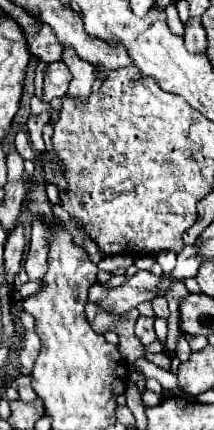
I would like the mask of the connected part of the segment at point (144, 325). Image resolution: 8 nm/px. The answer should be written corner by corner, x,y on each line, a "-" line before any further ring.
143,317
139,318
136,323
135,334
136,337
140,339
140,343
142,343
142,345
150,345
150,343
156,339
153,322
153,318

